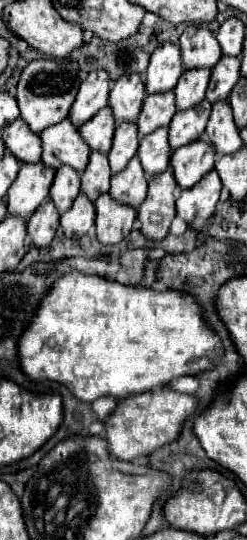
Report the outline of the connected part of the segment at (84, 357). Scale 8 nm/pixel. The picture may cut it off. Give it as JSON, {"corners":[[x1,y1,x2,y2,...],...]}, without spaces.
{"corners":[[68,271,50,287,50,295,38,305,34,319,30,319,26,335,18,341,18,361,28,381,56,381,68,387,76,399,90,403,98,397,124,399,126,395,166,387,170,379,210,369,212,347,220,349,220,341,214,341,214,331,206,327,200,317,200,307,190,295,170,289,154,291,122,285,104,277]]}

